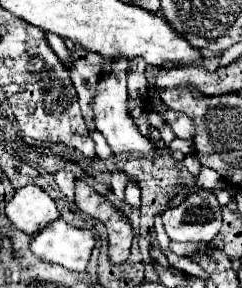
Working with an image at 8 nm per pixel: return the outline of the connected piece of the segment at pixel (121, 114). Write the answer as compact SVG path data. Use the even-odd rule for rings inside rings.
M115 58L113 64L107 68L105 76L101 78L97 94L95 94L95 100L93 100L97 130L105 136L107 144L111 146L111 150L113 150L113 154L117 158L121 158L121 156L135 156L135 154L153 154L155 152L155 144L147 136L141 136L139 128L133 124L133 118L131 118L131 114L127 110L127 100L129 100L127 76L125 76L127 68L129 68L127 60Z

